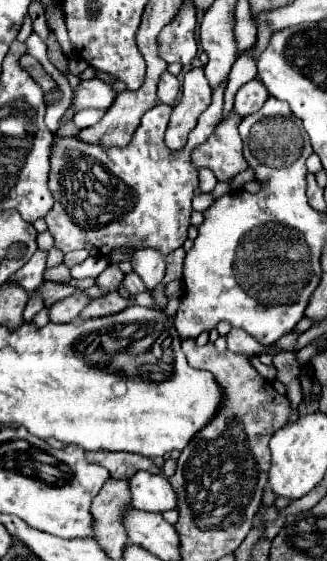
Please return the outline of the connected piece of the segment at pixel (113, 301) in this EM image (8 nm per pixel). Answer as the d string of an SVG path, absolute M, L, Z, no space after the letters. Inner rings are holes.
M109 292L101 298L97 298L91 306L87 306L79 316L81 318L95 318L95 316L107 316L107 314L115 314L115 312L121 312L121 308L127 306L127 300L123 300L117 292Z

